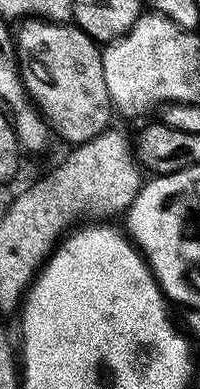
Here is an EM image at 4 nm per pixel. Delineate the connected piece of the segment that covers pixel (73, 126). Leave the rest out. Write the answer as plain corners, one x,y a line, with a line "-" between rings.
31,18
20,23
19,26
19,32
17,28
17,67
23,78
23,87
26,95
30,99
31,96
35,99
34,107
47,120
50,129
54,133
56,131
61,139
68,140
68,145
71,146
89,142
97,138
97,134
107,131
112,123
113,105
109,86
105,86
105,70
100,45
71,22
48,22
42,18

